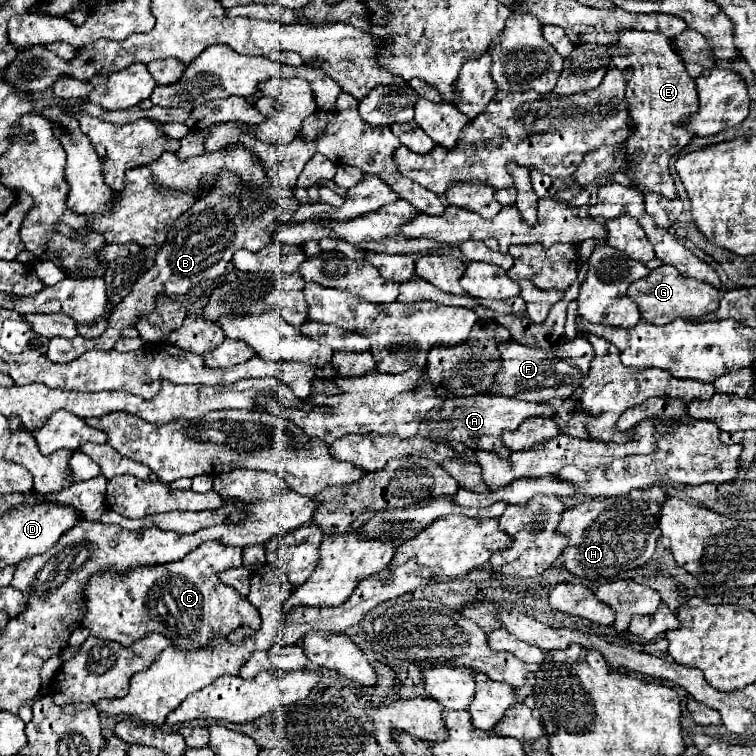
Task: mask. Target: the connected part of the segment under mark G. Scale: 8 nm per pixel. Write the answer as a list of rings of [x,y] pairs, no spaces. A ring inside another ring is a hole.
[[[660,265],[648,277],[634,281],[628,287],[628,295],[632,295],[632,301],[640,307],[642,319],[652,325],[666,325],[676,317],[704,317],[716,311],[720,303],[720,291],[708,283],[682,277],[672,265]]]

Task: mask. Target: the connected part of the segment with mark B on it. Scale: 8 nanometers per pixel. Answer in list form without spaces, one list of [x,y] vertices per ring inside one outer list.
[[[224,175],[222,181],[214,189],[208,191],[208,195],[200,197],[194,207],[190,207],[184,215],[180,215],[176,219],[176,223],[168,231],[168,237],[166,237],[162,249],[156,255],[154,267],[144,271],[136,279],[136,283],[132,285],[132,291],[122,299],[122,305],[118,305],[112,311],[106,331],[96,339],[82,339],[80,335],[76,335],[74,339],[52,337],[50,345],[48,345],[48,353],[46,353],[48,359],[54,363],[68,363],[90,349],[102,349],[102,351],[114,349],[116,341],[122,337],[122,329],[136,325],[136,321],[140,317],[152,313],[152,309],[156,307],[158,295],[162,295],[162,293],[168,297],[186,295],[196,285],[200,285],[204,281],[214,281],[220,275],[224,275],[226,265],[230,263],[234,251],[238,251],[238,249],[260,251],[268,243],[272,243],[274,235],[278,231],[278,225],[290,221],[290,215],[284,213],[280,207],[268,209],[266,215],[262,213],[262,217],[246,215],[236,201],[236,191],[240,191],[236,175]]]

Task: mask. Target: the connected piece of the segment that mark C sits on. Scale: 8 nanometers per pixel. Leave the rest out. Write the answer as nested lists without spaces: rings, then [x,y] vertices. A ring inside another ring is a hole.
[[[202,543],[182,561],[162,567],[136,567],[126,575],[102,573],[92,577],[86,589],[84,627],[100,639],[118,641],[124,647],[144,639],[148,633],[160,633],[172,639],[172,647],[180,651],[198,651],[212,647],[212,639],[224,637],[238,629],[242,621],[260,621],[258,611],[226,585],[218,573],[240,567],[242,549],[224,547],[224,543]]]

